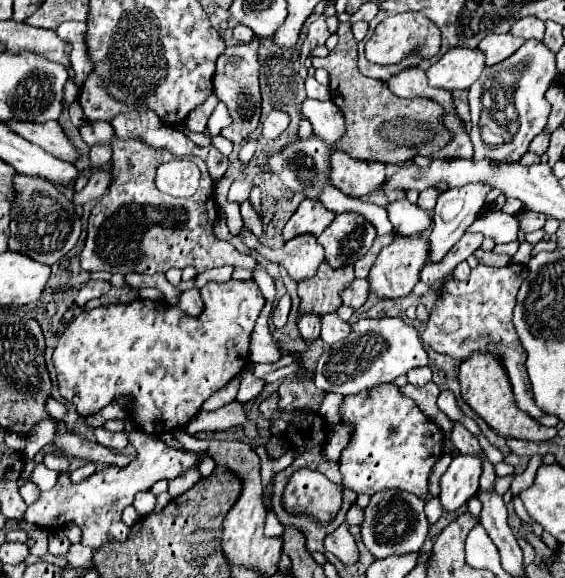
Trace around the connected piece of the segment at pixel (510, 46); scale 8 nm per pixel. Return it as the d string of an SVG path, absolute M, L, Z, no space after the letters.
M506 33L506 35L488 35L486 39L480 41L478 49L486 57L486 61L484 61L486 67L490 67L490 65L496 65L496 63L504 61L506 57L510 57L522 43L524 43L524 39L516 39L510 33Z

